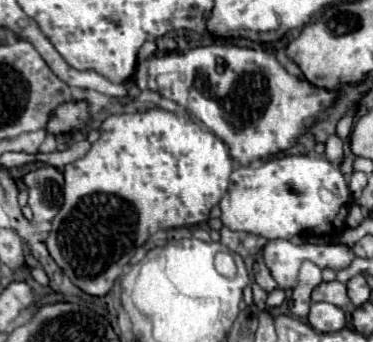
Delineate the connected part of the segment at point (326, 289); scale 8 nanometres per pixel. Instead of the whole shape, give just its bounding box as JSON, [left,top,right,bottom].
[311,280,349,306]

